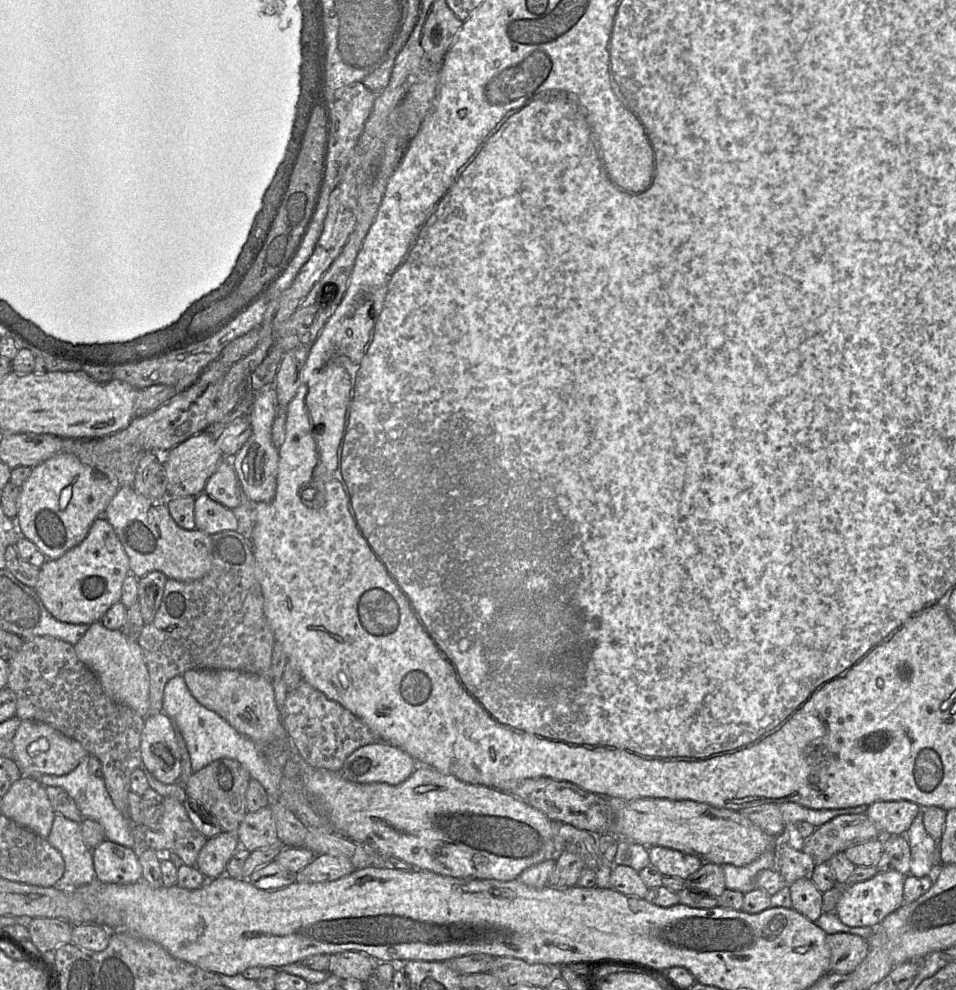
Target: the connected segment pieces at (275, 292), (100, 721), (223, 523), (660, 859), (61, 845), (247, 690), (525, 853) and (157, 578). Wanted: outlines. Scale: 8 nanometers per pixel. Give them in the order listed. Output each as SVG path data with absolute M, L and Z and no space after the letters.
M335 187L321 188L315 212L307 228L303 241L294 258L286 268L288 272L277 285L268 287L268 290L265 294L267 298L276 299L282 292L284 292L288 287L290 287L302 266L311 257L323 230L328 210L329 197L334 188Z
M35 636L33 638L25 638L23 639L23 644L20 649L8 660L9 665L9 675L8 675L8 682L7 687L11 689L15 695L17 700L17 708L16 708L16 717L22 720L33 720L44 722L49 724L65 736L72 738L81 743L81 745L87 750L88 755L93 755L99 759L102 766L102 778L105 782L105 787L107 792L109 793L113 804L115 807L122 813L122 815L130 822L133 830L133 836L135 840L135 850L143 851L145 849L150 849L149 846L146 844L145 841L145 830L141 826L135 826L130 818L129 818L129 809L128 809L128 794L131 791L130 788L130 776L132 772L140 768L142 766L142 755L141 755L141 732L144 727L145 719L138 715L132 708L117 703L110 699L106 693L104 692L102 685L96 676L96 674L87 666L85 665L77 656L74 646L64 640L53 636Z
M202 491L195 497L194 520L196 530L201 530L208 535L233 530L238 527L238 520L229 508L212 499Z
M662 846L649 847L649 861L649 865L656 867L662 875L684 880L695 873L703 863L696 855Z
M55 813L51 831L46 838L64 860L62 877L52 886L57 889L75 889L96 879L92 850L82 838L80 823Z
M190 669L183 678L191 694L207 709L225 719L238 733L259 745L284 738L286 733L274 695L271 679L231 669Z
M301 758L301 777L307 791L319 798L326 806L329 821L337 834L363 845L372 852L381 854L385 858L397 858L414 867L414 870L424 870L441 876L449 876L460 879L495 879L499 881L511 881L527 868L543 861L556 859L559 854L557 838L554 832L553 821L540 810L528 805L508 792L477 784L462 782L454 776L443 775L437 770L417 765L412 775L403 783L392 786L385 783L358 784L345 780L339 772L330 772L326 769L313 768Z
M151 571L138 579L138 602L144 625L151 623L161 604L167 577L161 571Z

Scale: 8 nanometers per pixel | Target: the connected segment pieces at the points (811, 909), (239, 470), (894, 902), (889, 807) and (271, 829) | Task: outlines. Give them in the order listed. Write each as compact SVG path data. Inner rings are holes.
M809 876L800 878L789 885L792 908L814 922L823 913L823 893Z
M274 386L266 387L257 394L247 414L252 426L252 435L231 459L241 489L253 503L271 502L276 495L279 449L272 438L272 427L277 415L277 406Z
M892 869L888 872L878 872L867 880L844 886L835 914L849 927L877 927L888 914L903 905L904 879L905 875Z
M906 800L878 801L867 807L867 817L883 836L905 836L921 807Z
M270 807L247 812L238 830L240 846L249 852L265 849L279 843L276 824Z

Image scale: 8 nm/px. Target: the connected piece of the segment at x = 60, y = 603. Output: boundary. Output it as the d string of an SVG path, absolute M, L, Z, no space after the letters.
M99 517L78 545L57 559L45 561L34 589L57 620L90 625L101 622L106 611L116 602L121 602L122 585L128 573L134 575L122 543L111 524Z

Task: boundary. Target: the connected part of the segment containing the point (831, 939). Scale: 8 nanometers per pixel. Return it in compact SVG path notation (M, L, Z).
M839 932L827 934L826 940L831 953L829 972L850 974L868 954L868 942L861 936Z

